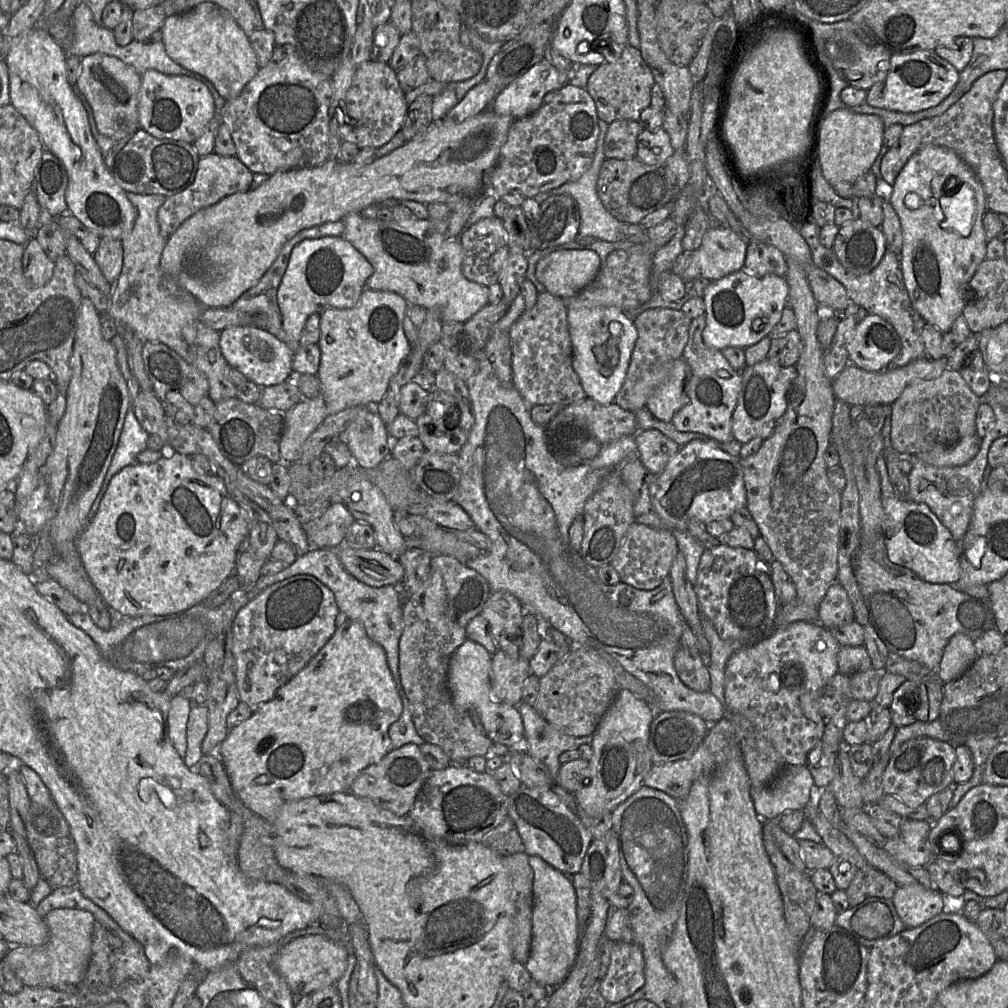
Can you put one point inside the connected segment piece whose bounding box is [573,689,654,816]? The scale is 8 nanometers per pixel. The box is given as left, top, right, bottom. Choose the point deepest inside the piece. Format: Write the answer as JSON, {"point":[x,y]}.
{"point":[621,759]}

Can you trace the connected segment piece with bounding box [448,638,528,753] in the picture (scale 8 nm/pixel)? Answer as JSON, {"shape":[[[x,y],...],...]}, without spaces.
{"shape":[[[466,639],[451,657],[448,669],[448,688],[454,706],[460,712],[476,712],[487,736],[494,742],[508,746],[511,751],[528,752],[528,743],[525,738],[524,725],[518,710],[509,704],[495,702],[491,698],[492,692],[492,655],[479,643]]]}

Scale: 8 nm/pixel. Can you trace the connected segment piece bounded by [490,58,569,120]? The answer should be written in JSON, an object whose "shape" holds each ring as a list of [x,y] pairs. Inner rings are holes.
{"shape":[[[544,58],[497,94],[490,108],[496,114],[509,115],[515,120],[524,118],[543,105],[546,93],[568,83],[569,76],[559,73]]]}

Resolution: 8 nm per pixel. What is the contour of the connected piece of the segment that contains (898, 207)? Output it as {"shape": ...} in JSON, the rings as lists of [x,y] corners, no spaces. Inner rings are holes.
{"shape":[[[929,145],[913,154],[902,168],[892,187],[890,202],[902,227],[900,267],[912,306],[926,323],[942,333],[949,332],[956,318],[962,315],[965,306],[963,294],[969,289],[970,280],[986,259],[983,217],[987,212],[987,199],[983,186],[956,153],[946,147]],[[949,177],[958,179],[961,184],[953,192],[945,194],[944,186]]]}

